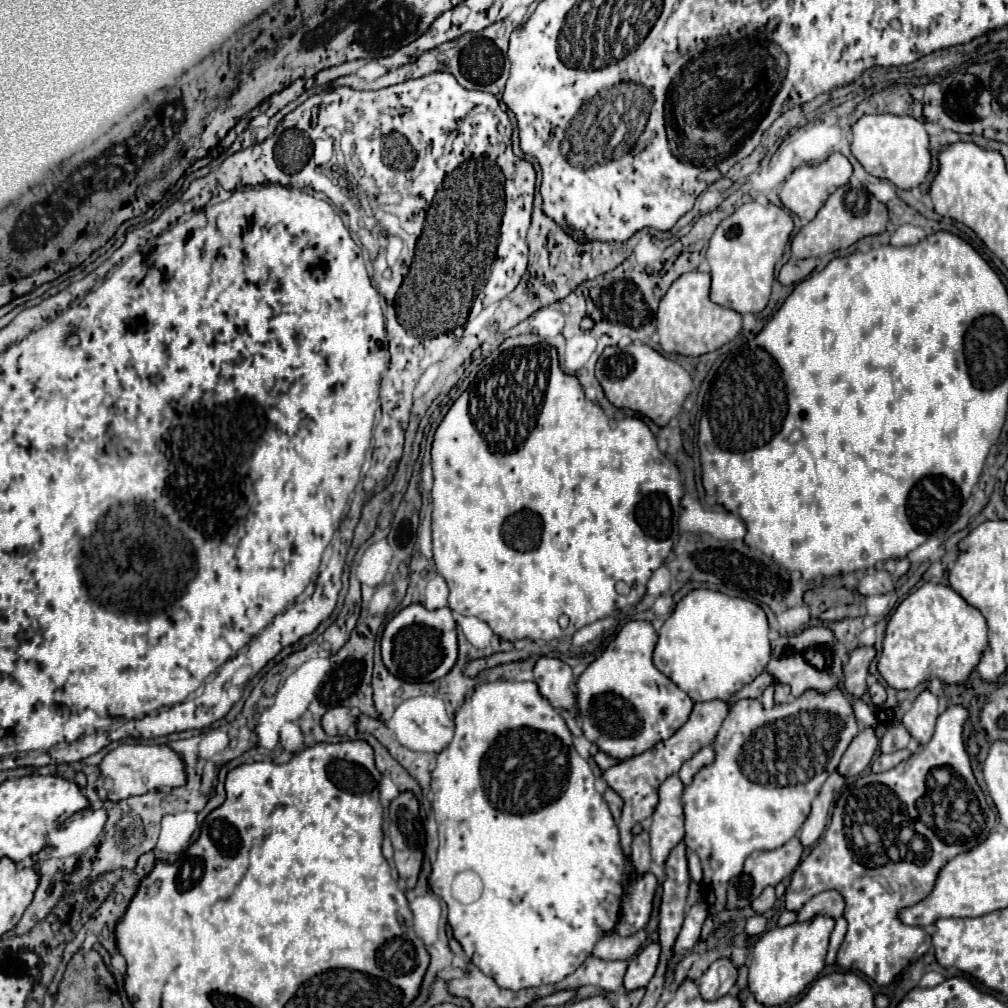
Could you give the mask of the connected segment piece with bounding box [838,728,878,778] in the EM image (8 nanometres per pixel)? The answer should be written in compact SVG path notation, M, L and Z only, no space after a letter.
M866 728L862 730L850 744L850 748L846 750L840 766L838 766L838 774L844 778L856 776L862 770L866 770L866 766L870 764L874 752L878 748L878 738L874 734L874 730Z

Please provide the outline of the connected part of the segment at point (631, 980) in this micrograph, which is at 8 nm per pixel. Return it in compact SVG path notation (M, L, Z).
M650 944L650 946L642 948L634 956L634 960L628 962L628 970L624 976L624 988L630 992L644 988L656 972L658 958L660 958L660 944Z

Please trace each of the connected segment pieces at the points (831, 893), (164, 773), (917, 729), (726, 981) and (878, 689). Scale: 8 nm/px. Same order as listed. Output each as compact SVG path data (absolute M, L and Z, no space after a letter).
M826 890L802 906L796 922L808 922L816 916L828 916L828 918L838 920L842 916L842 910L844 910L842 896L836 890Z
M122 744L116 750L108 752L100 766L96 766L94 772L88 774L88 786L86 796L90 798L92 806L98 806L98 802L120 802L130 796L140 796L158 788L178 788L186 784L186 770L184 760L166 744Z
M924 690L916 698L912 708L904 714L902 724L918 744L926 744L932 738L936 718L938 718L938 698L930 690Z
M726 958L716 960L704 972L704 976L698 980L700 996L704 1000L716 1000L716 998L728 994L736 984L736 976L738 976L738 970L730 960L726 960Z
M872 684L870 688L868 688L868 692L870 692L870 698L872 698L872 704L874 706L882 706L884 702L886 702L886 690L884 690L884 686L882 684Z

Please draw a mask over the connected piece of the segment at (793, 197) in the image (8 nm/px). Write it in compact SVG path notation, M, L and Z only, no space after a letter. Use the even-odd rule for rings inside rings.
M832 154L828 160L824 160L822 164L816 164L816 166L800 166L800 168L796 168L794 172L792 172L792 176L784 182L784 186L780 188L780 200L782 200L782 204L790 210L790 212L794 212L796 216L800 216L802 220L814 220L816 218L816 212L824 206L824 200L828 200L828 196L836 190L836 188L840 188L840 186L844 186L844 184L848 184L848 180L850 180L850 176L852 176L852 164L848 162L848 158L846 156L842 156L842 154Z

